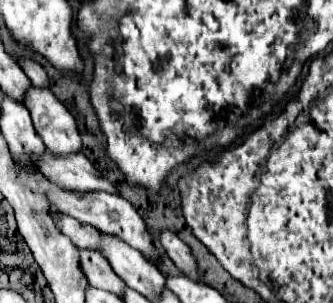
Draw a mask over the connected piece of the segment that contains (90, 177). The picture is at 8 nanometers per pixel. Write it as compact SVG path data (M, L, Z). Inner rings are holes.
M46 152L42 158L36 158L36 164L40 172L48 176L48 180L52 180L52 184L68 192L100 192L102 190L102 192L118 194L116 186L108 178L104 178L84 154L58 156L56 160L56 156L50 156L50 152Z

